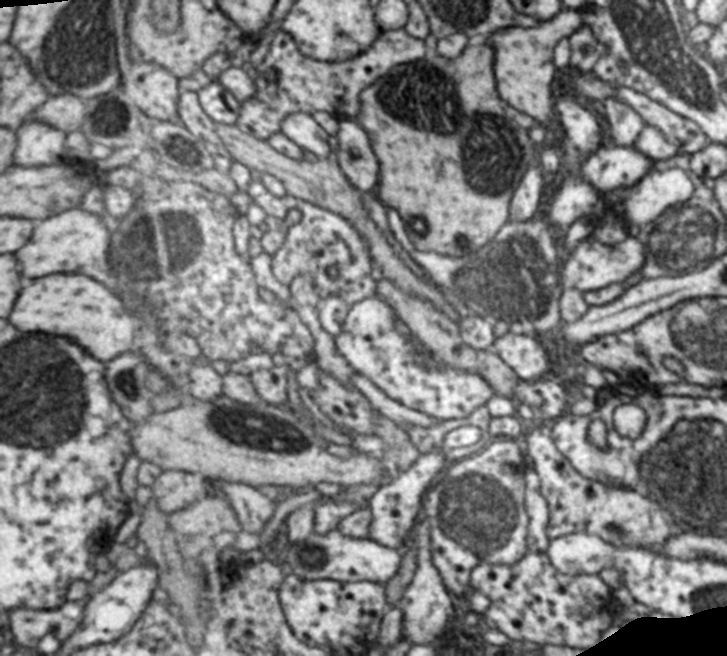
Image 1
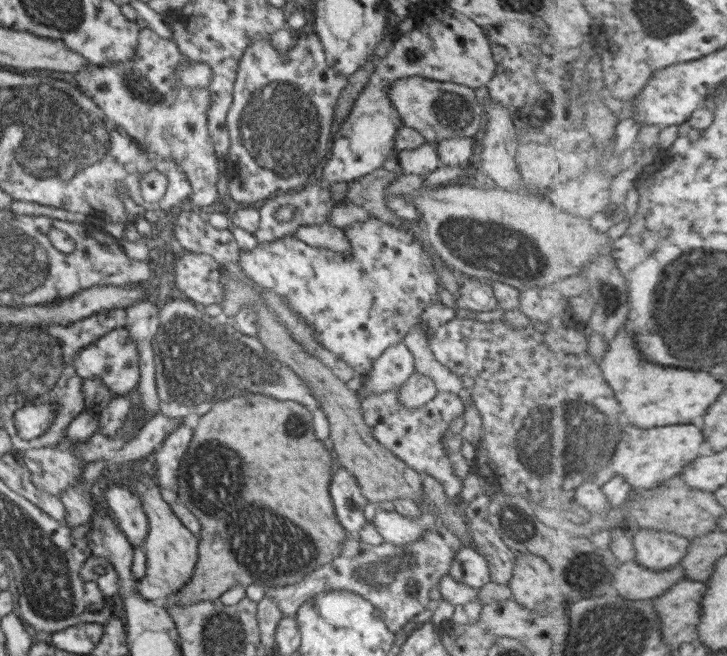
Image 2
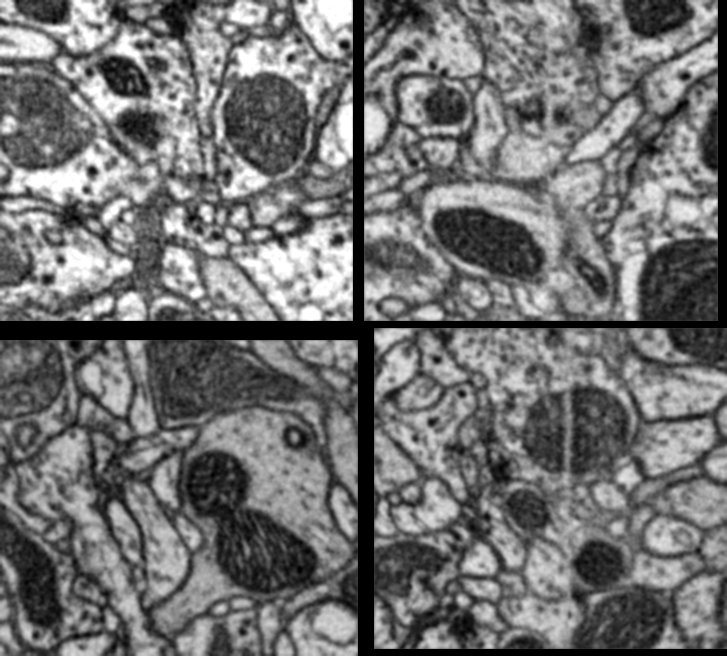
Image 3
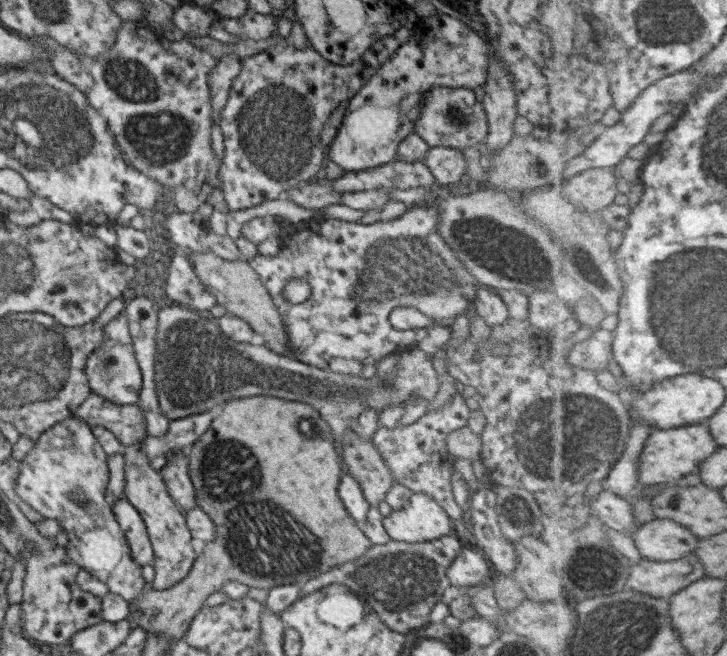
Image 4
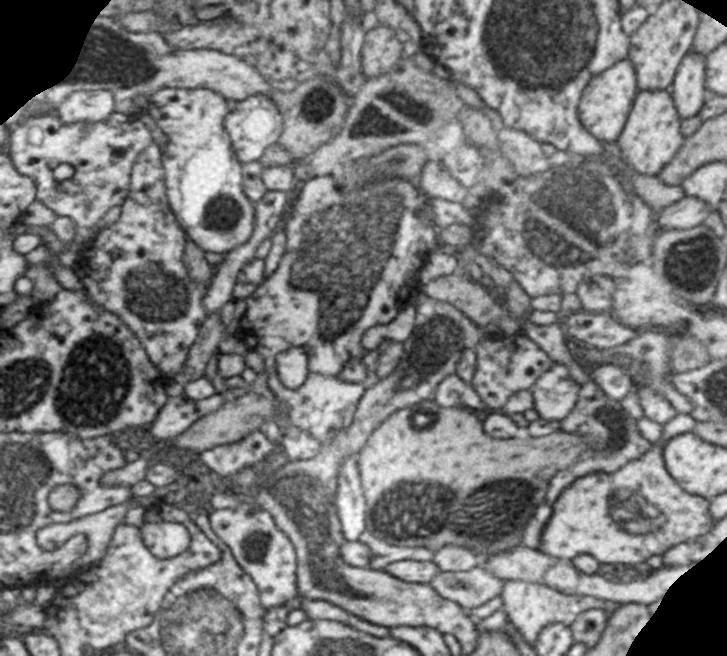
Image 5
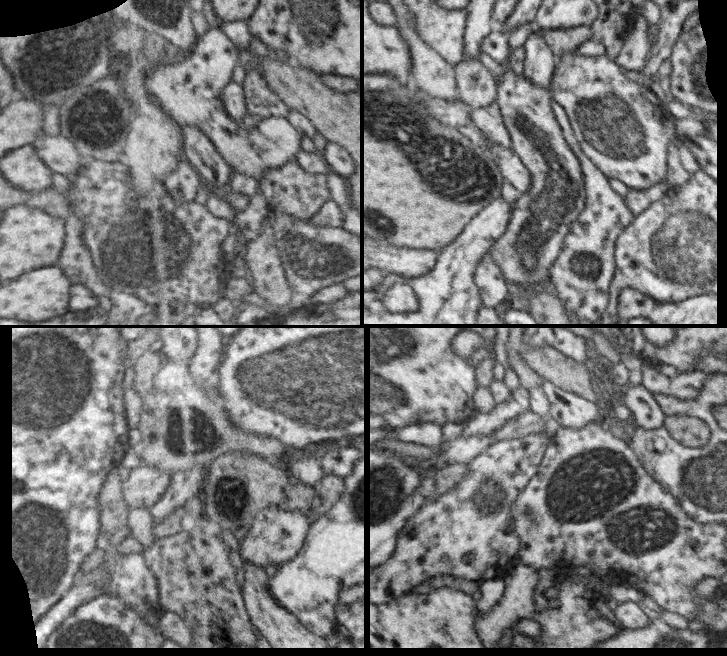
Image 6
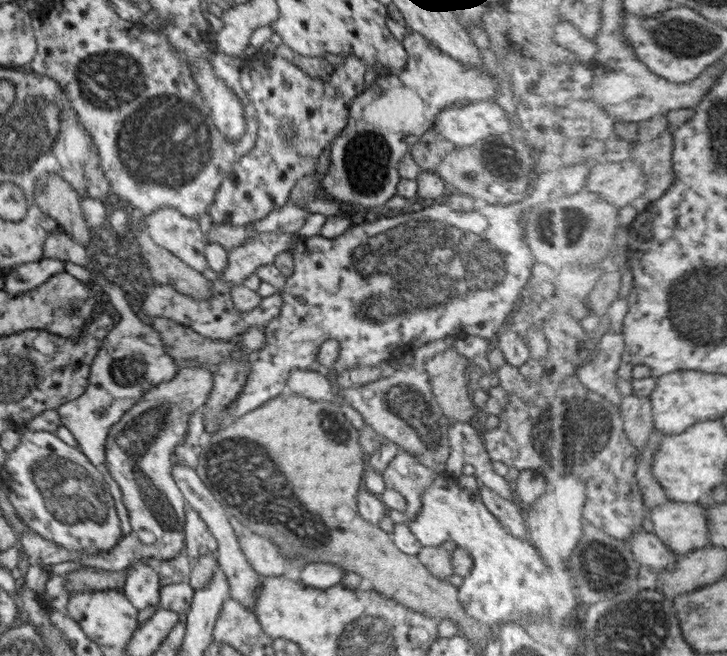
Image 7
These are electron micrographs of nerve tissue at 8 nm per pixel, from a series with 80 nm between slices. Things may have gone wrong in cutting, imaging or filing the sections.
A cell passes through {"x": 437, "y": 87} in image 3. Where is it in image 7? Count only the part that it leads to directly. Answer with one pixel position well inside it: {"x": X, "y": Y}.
{"x": 460, "y": 126}

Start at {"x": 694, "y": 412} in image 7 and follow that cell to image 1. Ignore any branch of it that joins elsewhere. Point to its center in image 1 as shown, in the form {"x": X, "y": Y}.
{"x": 66, "y": 304}

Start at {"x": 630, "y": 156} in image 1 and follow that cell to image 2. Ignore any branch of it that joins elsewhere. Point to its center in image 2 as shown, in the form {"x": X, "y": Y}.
{"x": 114, "y": 450}

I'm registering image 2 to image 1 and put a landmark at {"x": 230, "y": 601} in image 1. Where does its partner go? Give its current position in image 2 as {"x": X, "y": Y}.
{"x": 544, "y": 78}

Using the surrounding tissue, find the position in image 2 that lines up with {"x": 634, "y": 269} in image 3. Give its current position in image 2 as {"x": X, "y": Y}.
{"x": 644, "y": 276}

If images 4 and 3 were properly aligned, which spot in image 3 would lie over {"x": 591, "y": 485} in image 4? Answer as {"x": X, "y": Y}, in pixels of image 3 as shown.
{"x": 601, "y": 477}

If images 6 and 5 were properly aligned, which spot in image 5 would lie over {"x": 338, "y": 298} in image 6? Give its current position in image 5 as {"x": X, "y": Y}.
{"x": 397, "y": 325}

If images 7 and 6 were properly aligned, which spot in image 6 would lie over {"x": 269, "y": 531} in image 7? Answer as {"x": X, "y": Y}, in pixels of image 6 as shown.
{"x": 420, "y": 127}

